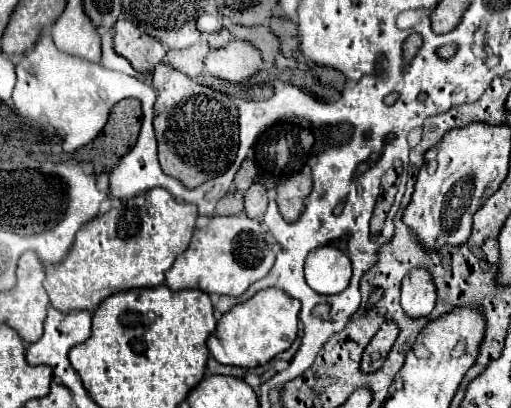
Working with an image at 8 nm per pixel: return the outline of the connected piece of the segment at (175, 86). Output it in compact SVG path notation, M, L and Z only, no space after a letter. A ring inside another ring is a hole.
M158 63L154 67L154 87L158 93L154 115L168 115L168 111L172 111L180 99L196 99L196 95L204 95L204 85L188 79L188 75L182 75L182 71L168 67L168 63Z

